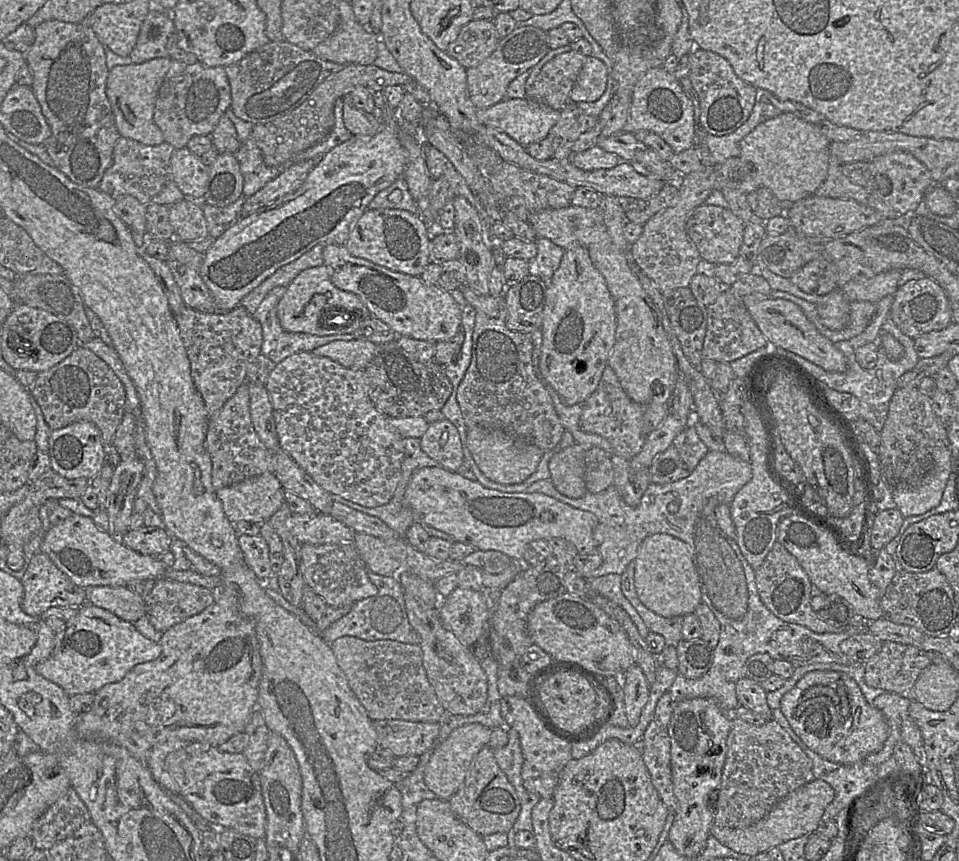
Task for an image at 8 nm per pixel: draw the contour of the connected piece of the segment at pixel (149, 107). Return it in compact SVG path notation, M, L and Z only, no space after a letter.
M160 57L140 64L117 65L109 70L106 93L120 136L148 146L164 142L164 136L154 122L153 114L159 89L170 65L170 57Z

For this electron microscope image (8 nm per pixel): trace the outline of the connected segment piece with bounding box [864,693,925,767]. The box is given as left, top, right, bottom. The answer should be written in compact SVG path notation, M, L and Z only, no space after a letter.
M884 693L877 696L872 705L884 714L889 725L889 736L882 749L876 753L869 754L864 761L873 766L885 762L893 755L894 745L901 741L907 744L924 765L925 748L921 732L908 714L911 701L895 693Z

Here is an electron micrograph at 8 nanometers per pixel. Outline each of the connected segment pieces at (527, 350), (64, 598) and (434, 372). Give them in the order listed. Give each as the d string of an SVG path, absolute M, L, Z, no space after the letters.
M466 284L459 289L462 291L467 305L472 306L476 312L472 335L471 362L456 393L457 402L467 428L501 429L515 438L539 447L543 451L553 449L560 442L565 429L556 413L549 392L534 372L532 335L512 331L506 326L507 306L504 294L498 297L478 295Z
M42 552L31 558L20 581L24 587L21 608L33 617L50 607L81 607L87 602L85 589L76 585Z
M396 340L380 345L381 351L365 369L366 383L370 398L378 411L388 417L423 417L433 410L441 410L451 396L453 386L445 374L444 367L434 362L417 361L411 354L400 348Z

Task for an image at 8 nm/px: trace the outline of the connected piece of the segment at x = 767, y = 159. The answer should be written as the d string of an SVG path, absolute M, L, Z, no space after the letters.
M782 113L759 124L740 142L740 158L754 165L760 186L769 189L784 204L815 193L827 176L830 141L819 125L792 113Z

